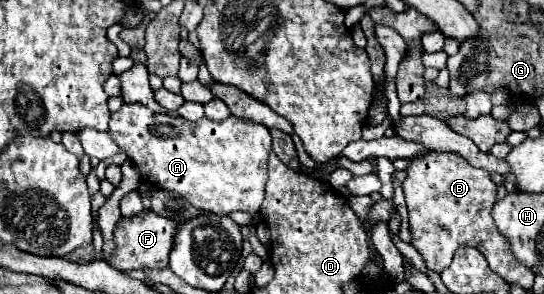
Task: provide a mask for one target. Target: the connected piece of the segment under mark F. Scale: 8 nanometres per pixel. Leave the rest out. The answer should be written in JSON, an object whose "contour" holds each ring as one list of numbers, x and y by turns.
{"contour":[[153,211,139,213,135,217,123,217,115,229,117,253,109,265,129,271,129,269,165,269,169,265,169,251,173,249,173,235,177,233,177,221,165,219]]}

